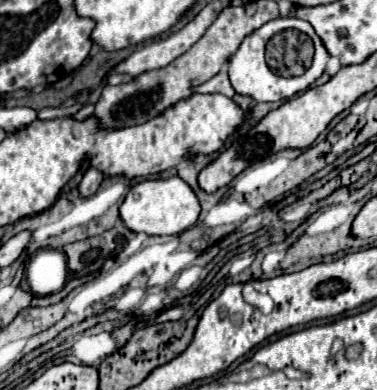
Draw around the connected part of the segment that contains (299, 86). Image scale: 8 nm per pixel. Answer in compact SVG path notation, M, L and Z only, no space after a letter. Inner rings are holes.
M280 17L280 19L274 19L274 21L264 23L262 27L258 27L256 31L252 31L250 35L244 37L244 41L242 41L240 47L238 47L238 51L236 51L236 53L232 55L232 59L230 59L230 69L228 69L228 73L230 73L230 83L232 83L232 87L236 89L236 93L246 95L246 97L250 97L252 101L282 101L282 99L294 97L296 93L306 91L306 89L322 75L322 71L324 71L324 67L326 67L326 61L328 61L328 51L324 49L320 37L316 35L316 31L314 31L308 21L298 19L298 17ZM288 27L294 27L294 29L298 29L298 31L304 31L306 35L310 35L310 39L312 39L314 47L316 47L316 55L313 57L312 67L310 67L304 75L300 75L300 77L288 77L288 79L286 79L286 77L274 75L274 73L268 69L268 65L266 65L266 61L264 61L264 47L266 47L266 43L270 41L270 37L272 37L274 33L284 31L284 29L288 29Z

